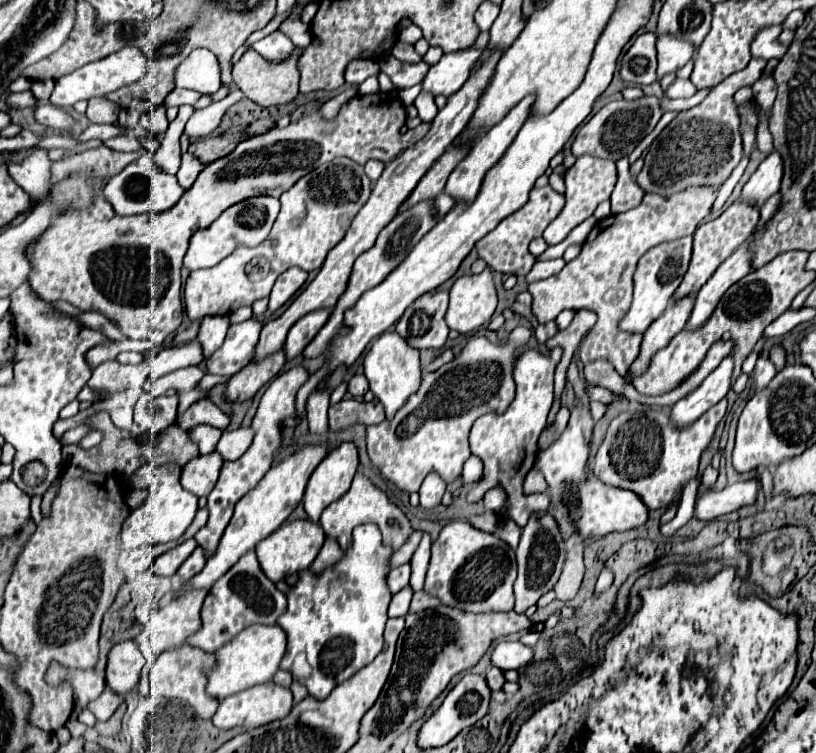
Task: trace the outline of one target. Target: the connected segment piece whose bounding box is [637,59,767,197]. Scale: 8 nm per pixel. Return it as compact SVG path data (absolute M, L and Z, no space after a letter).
M751 59L745 69L729 75L697 107L681 111L661 131L661 135L649 147L643 171L637 175L637 183L643 191L671 197L673 193L699 185L719 189L727 181L743 157L743 141L739 133L739 117L735 109L737 105L733 103L733 93L745 85L757 83L763 75L765 63L765 59Z

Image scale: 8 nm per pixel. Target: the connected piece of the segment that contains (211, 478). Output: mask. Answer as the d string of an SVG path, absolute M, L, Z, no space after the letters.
M217 451L191 459L183 467L183 475L181 475L183 489L191 491L197 497L203 497L203 495L207 497L217 483L221 463L223 463L223 457Z

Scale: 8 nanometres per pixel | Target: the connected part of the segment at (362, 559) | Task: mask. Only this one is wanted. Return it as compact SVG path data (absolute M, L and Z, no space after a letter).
M359 525L353 531L353 545L337 565L325 569L321 575L303 571L287 593L287 611L277 619L277 625L287 633L287 653L281 669L289 671L295 655L307 653L313 673L303 685L313 697L325 699L339 683L371 663L383 649L383 629L391 601L391 591L385 583L389 555L391 549L381 545L377 525Z

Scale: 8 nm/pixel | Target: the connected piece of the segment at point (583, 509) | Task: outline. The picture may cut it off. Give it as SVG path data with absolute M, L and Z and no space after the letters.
M581 379L581 383L573 387L579 397L579 403L571 409L571 419L569 419L567 429L549 449L539 451L537 461L535 461L535 467L547 479L551 497L557 505L553 515L559 521L561 533L567 537L569 533L573 533L573 529L581 529L579 541L583 541L585 537L607 535L613 531L629 531L629 529L645 525L649 519L649 509L645 509L645 503L641 501L641 497L637 497L637 493L629 493L627 489L603 485L585 469L585 463L589 457L593 419L589 413L589 399L585 395L585 381Z

